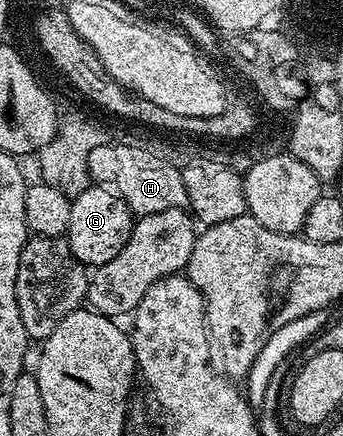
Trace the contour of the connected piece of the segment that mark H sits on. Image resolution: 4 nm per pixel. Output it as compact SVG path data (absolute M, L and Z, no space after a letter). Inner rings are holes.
M115 141L99 145L88 156L88 169L91 180L95 184L116 192L130 206L135 216L159 215L164 213L164 209L185 208L188 204L188 193L184 189L184 177L181 170L173 163L156 161L155 152L146 150L145 146L129 147L126 143L115 143Z

